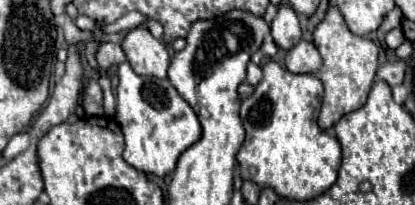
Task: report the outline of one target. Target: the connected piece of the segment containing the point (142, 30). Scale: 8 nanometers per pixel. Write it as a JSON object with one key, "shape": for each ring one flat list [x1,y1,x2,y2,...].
{"shape":[[134,27,126,33,122,41,126,61,138,75,166,79,166,69,170,65,170,55,166,47,152,37,146,27]]}

